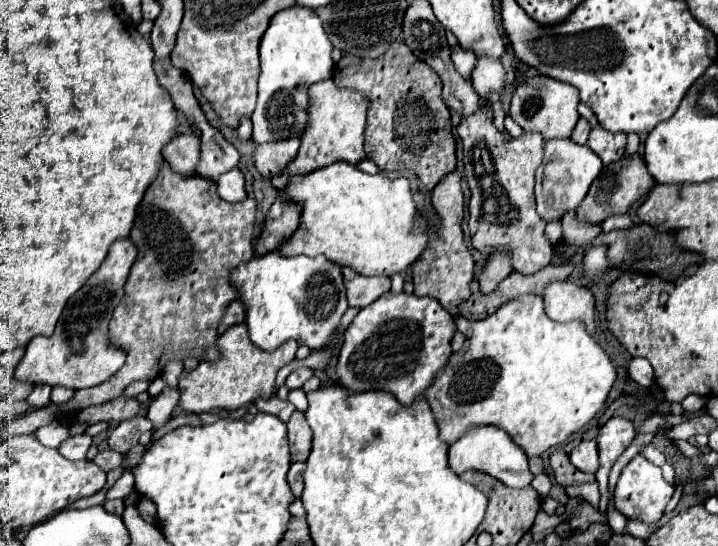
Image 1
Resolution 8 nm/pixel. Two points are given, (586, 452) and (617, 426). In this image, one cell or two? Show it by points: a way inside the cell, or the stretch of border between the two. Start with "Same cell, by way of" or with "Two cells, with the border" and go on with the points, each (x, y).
Two cells, with the border (595, 439), (597, 443), (600, 462), (600, 468), (598, 469), (598, 471), (596, 471), (595, 474)

